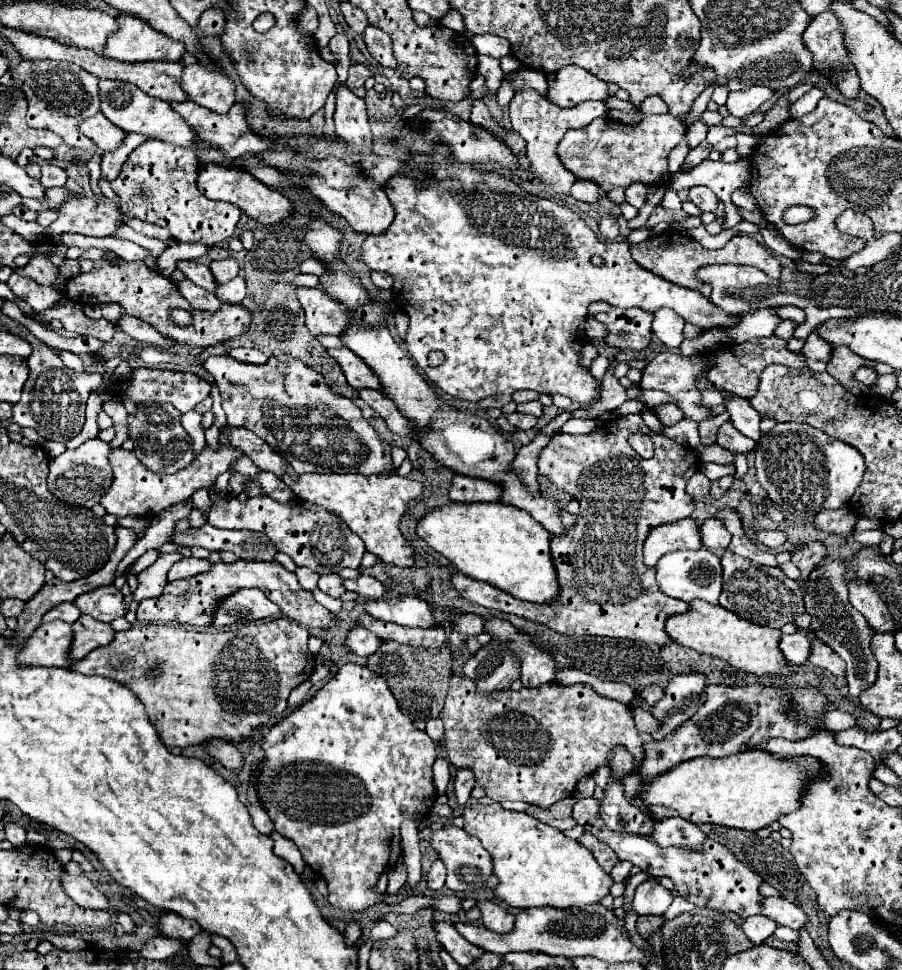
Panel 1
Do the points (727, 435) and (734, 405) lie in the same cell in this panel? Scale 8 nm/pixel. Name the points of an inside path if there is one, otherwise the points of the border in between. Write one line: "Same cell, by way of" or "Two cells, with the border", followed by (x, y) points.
Two cells, with the border (730, 421), (738, 431), (741, 431), (746, 437), (750, 437), (750, 439), (757, 442)

